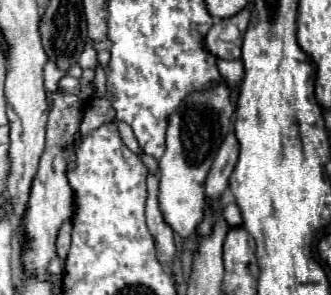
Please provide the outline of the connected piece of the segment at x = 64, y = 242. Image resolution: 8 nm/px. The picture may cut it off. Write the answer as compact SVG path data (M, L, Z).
M65 221L57 235L57 257L65 259L71 247L71 221Z

